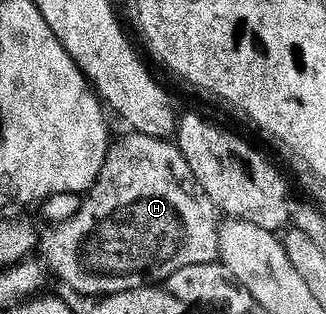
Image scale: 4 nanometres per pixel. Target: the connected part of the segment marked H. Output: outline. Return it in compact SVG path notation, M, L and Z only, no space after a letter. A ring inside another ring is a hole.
M128 131L126 135L110 141L101 170L87 196L85 192L80 199L77 214L54 225L52 232L41 240L41 260L46 271L65 287L90 298L155 286L166 281L173 270L181 270L181 266L209 262L219 255L221 220L215 203L201 190L197 178L193 178L193 170L189 170L189 162L185 162L178 144L140 132Z

